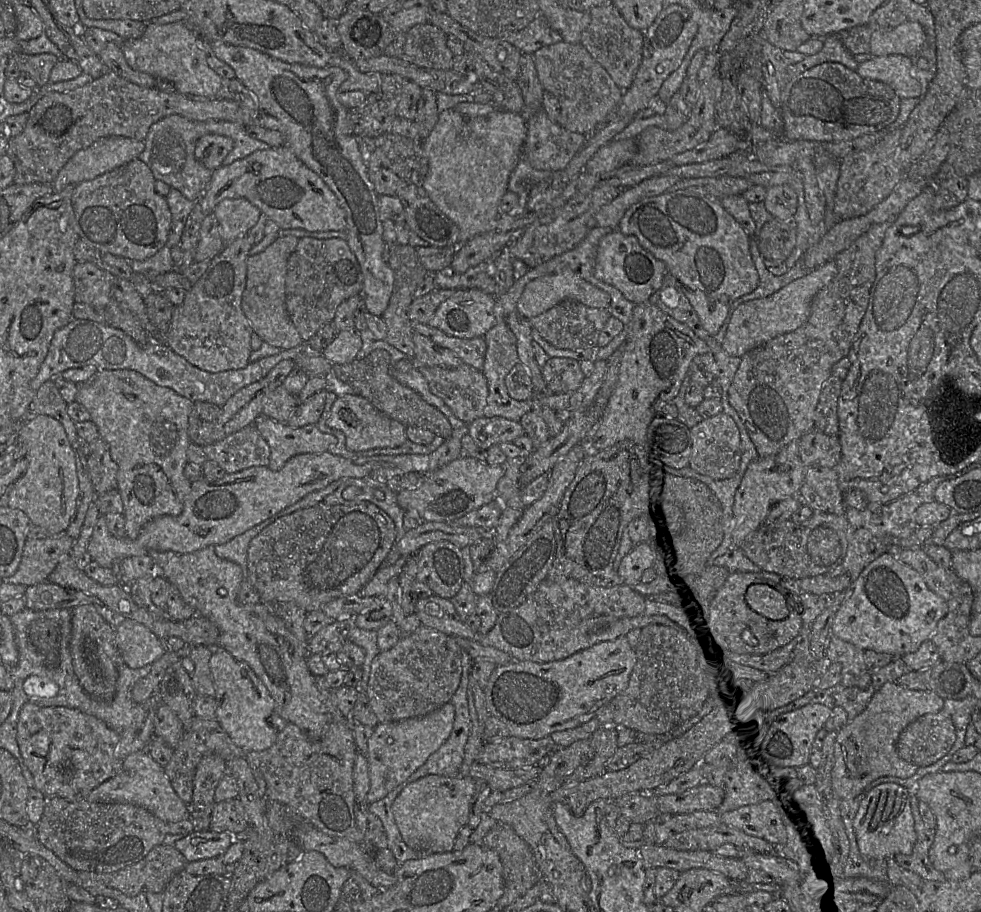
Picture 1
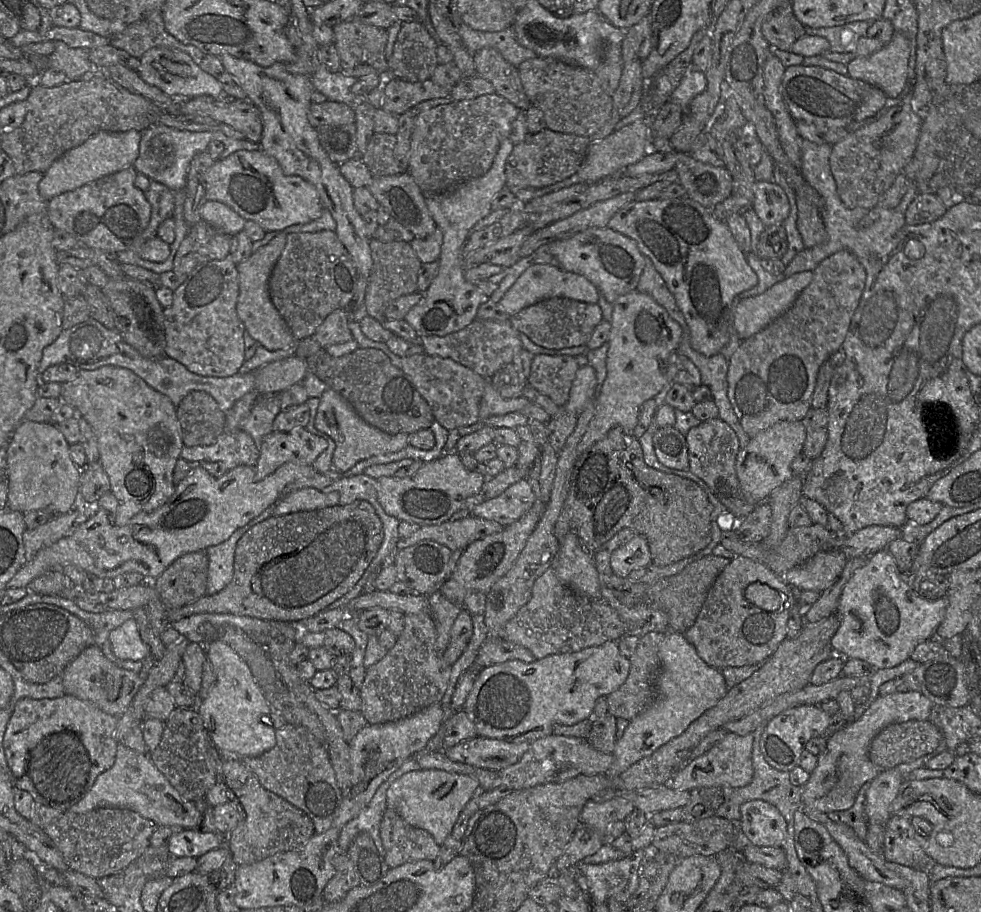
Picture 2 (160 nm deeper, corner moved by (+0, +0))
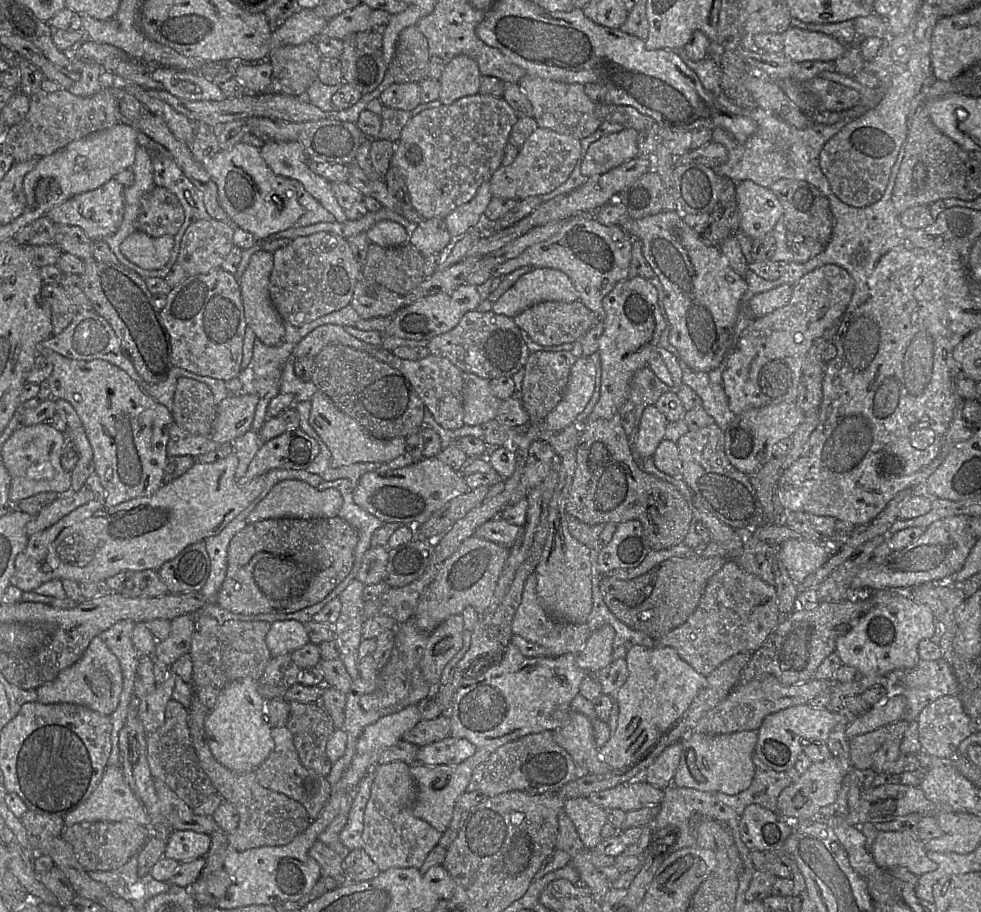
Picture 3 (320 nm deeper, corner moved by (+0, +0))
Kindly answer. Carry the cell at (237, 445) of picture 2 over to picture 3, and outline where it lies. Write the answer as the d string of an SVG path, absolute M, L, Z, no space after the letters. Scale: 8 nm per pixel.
M173 423L169 430L166 452L170 457L197 457L216 450L219 445L207 436L192 435Z

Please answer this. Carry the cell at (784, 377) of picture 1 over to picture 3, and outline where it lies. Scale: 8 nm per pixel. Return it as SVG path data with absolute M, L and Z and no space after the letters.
M824 267L794 285L792 297L785 307L752 320L748 330L744 328L722 383L735 415L751 408L798 400L802 367L809 350L829 330L835 330L836 334L855 287L853 276L845 268Z

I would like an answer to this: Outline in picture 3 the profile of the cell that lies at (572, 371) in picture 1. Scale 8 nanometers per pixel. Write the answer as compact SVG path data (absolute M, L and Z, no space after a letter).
M537 351L530 354L524 366L525 374L522 381L522 404L530 416L530 423L539 424L562 400L571 369L577 360L570 351Z

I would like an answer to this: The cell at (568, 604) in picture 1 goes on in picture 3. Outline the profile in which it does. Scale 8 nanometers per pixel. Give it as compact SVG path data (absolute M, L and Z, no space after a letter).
M533 572L526 580L522 600L512 622L512 633L546 648L552 655L551 657L559 657L567 653L577 655L583 650L593 631L590 629L587 622L583 624L573 624L557 621L549 617L540 605L536 593L536 586L537 578L535 572Z

